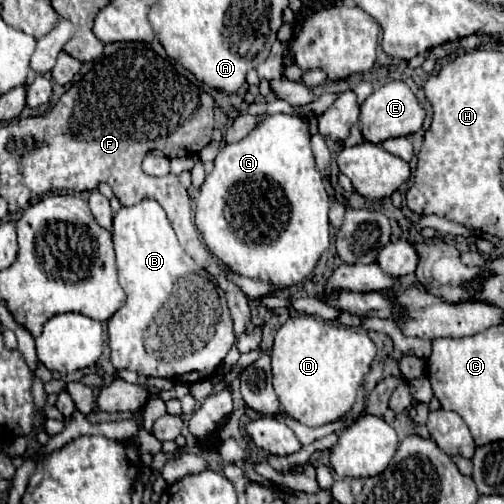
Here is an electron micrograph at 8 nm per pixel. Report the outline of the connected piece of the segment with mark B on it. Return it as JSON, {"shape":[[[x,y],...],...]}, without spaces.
{"shape":[[[142,201],[142,203],[136,203],[132,207],[122,207],[116,215],[114,215],[114,229],[112,229],[112,235],[114,235],[114,249],[116,249],[116,263],[118,263],[118,279],[120,279],[120,285],[126,293],[126,303],[124,307],[108,321],[108,347],[110,347],[110,355],[112,355],[112,365],[116,369],[130,369],[130,371],[136,371],[140,375],[146,375],[146,377],[164,377],[164,379],[172,379],[172,381],[180,381],[180,379],[186,379],[188,375],[196,373],[198,379],[210,379],[212,373],[216,373],[216,369],[222,365],[228,349],[234,345],[234,333],[232,333],[232,317],[230,317],[230,311],[228,311],[228,305],[226,305],[226,299],[224,299],[224,293],[218,289],[216,281],[198,265],[194,265],[194,261],[190,257],[186,257],[186,251],[180,247],[178,239],[176,239],[176,233],[170,225],[170,221],[166,219],[166,213],[164,209],[160,207],[160,203],[156,201]]]}

